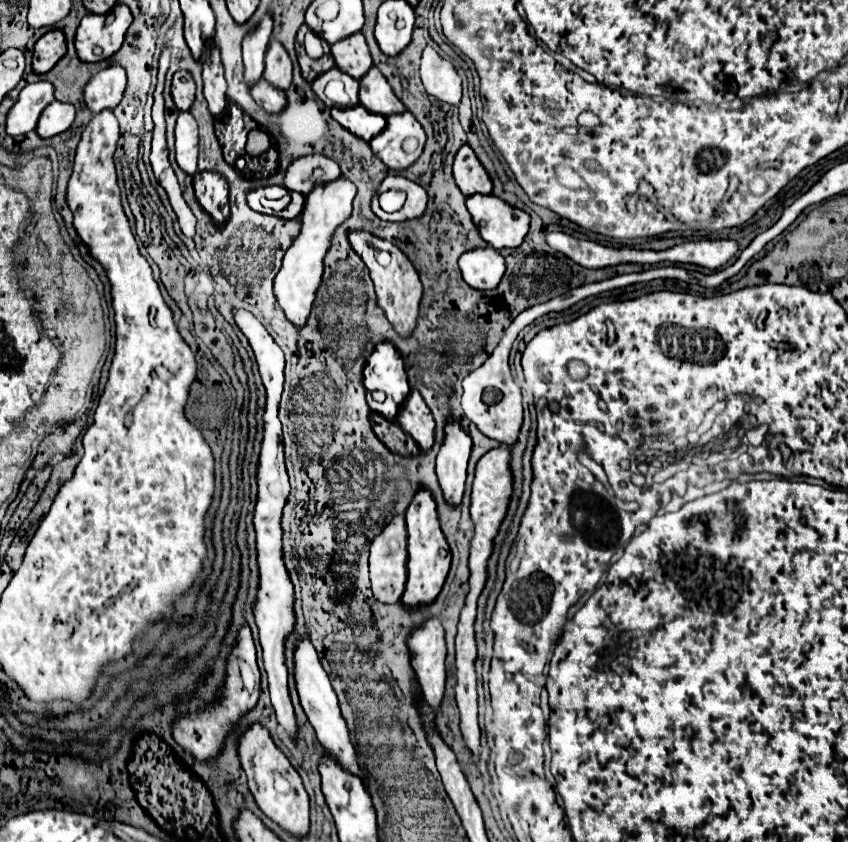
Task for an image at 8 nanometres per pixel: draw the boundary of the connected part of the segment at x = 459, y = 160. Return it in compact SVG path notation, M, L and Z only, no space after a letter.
M464 144L454 158L454 180L464 196L492 192L492 180L488 172L468 144Z

